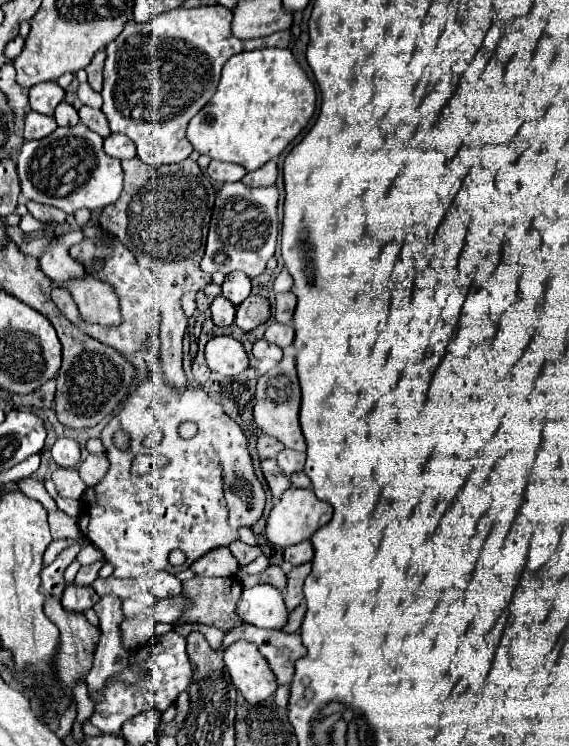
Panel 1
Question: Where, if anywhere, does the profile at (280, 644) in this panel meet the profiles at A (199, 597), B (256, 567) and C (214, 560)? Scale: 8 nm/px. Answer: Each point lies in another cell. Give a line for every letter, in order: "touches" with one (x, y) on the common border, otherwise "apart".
A: touches (234, 627)
B: apart
C: apart

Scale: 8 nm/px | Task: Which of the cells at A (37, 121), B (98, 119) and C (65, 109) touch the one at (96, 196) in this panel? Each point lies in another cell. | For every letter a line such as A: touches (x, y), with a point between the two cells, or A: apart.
A: touches (41, 137)
B: touches (91, 129)
C: touches (68, 126)

